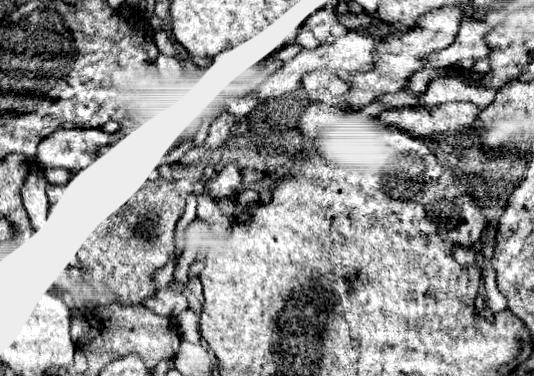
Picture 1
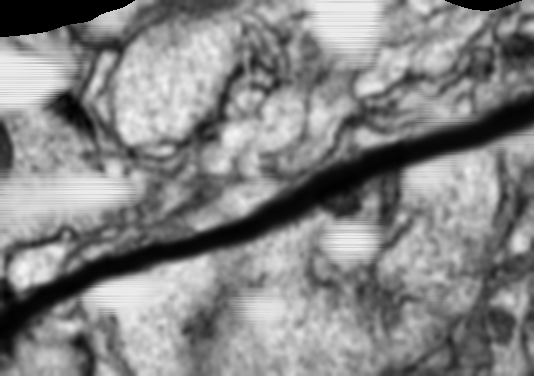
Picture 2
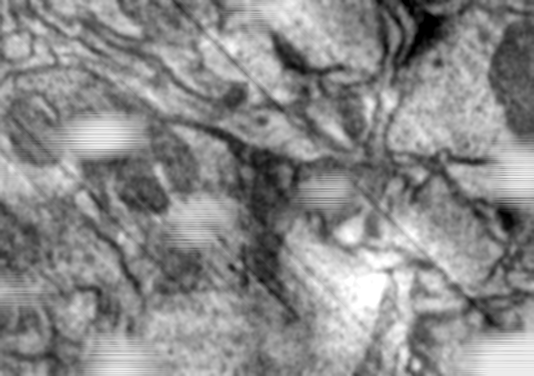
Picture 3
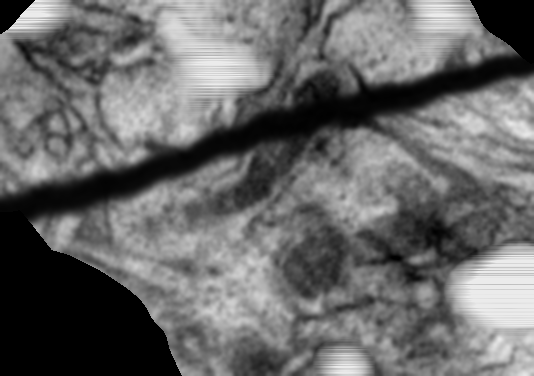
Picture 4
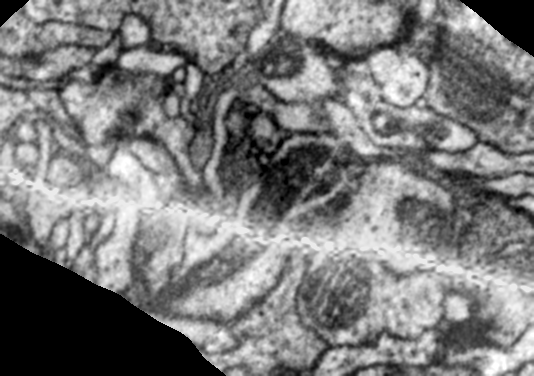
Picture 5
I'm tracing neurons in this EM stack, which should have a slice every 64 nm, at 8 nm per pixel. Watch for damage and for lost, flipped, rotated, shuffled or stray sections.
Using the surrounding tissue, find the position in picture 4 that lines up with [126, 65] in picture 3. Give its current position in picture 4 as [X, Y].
[488, 154]

